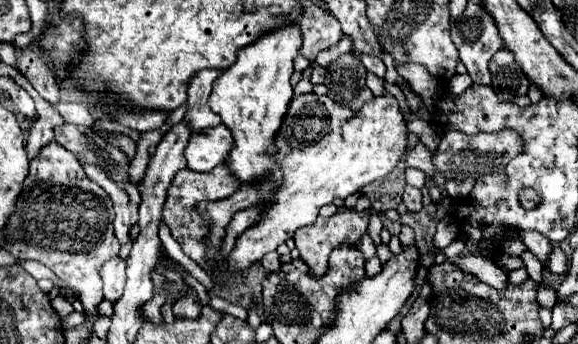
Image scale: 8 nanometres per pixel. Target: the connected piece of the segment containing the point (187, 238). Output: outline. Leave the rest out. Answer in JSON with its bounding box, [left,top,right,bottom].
[164,165,240,271]

